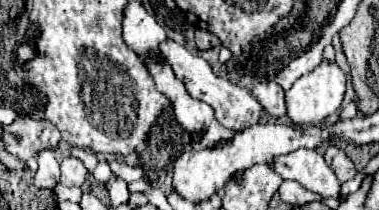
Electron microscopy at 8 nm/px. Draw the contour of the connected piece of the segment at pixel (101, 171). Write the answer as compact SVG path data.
M101 160L101 162L99 162L99 166L93 170L93 176L95 176L97 182L107 182L107 180L113 176L111 166L107 164L107 160Z

